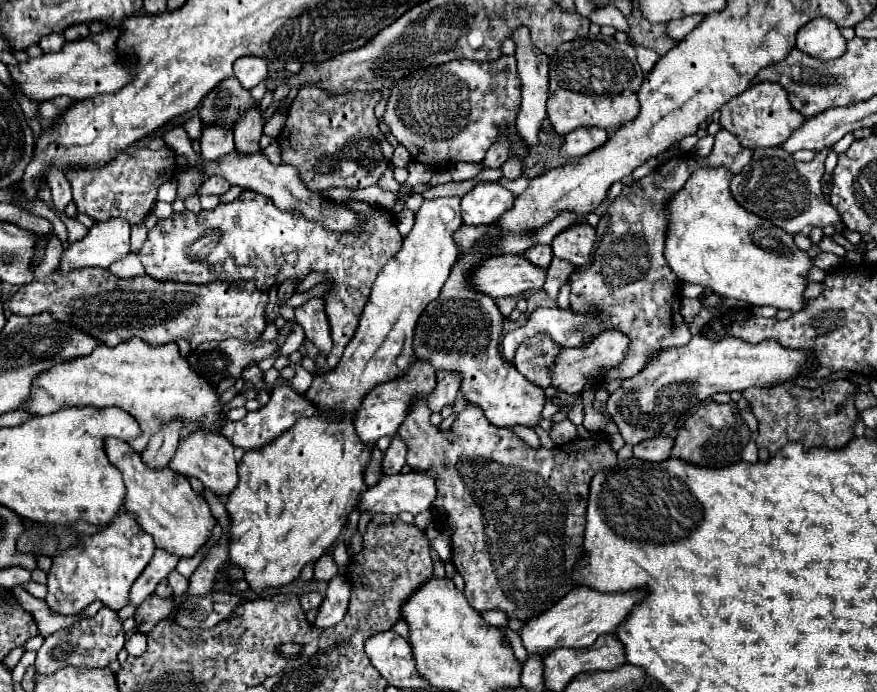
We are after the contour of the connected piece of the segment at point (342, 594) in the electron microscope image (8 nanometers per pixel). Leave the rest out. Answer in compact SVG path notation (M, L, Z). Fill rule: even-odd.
M334 576L330 582L328 582L328 590L326 590L326 596L320 604L320 610L318 610L318 616L314 620L314 628L330 628L330 626L336 626L346 610L348 610L348 600L350 600L350 586L348 582L342 578L342 576Z

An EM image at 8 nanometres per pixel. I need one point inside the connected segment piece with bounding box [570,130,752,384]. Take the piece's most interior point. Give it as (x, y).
(629, 285)

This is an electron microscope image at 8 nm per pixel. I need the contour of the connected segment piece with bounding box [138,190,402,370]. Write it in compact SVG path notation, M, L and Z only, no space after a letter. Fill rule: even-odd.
M244 190L230 204L222 202L214 210L202 210L200 214L182 212L168 220L160 220L154 230L148 232L138 254L145 273L151 278L178 283L254 280L256 286L262 286L262 290L268 292L274 284L282 284L284 280L300 282L310 272L324 274L324 282L330 284L330 288L322 298L326 300L330 336L334 342L326 362L328 368L334 370L358 328L360 314L380 268L400 250L402 240L396 218L386 208L358 200L342 202L342 206L366 220L366 226L360 228L360 232L328 232L328 228L304 220L300 212L284 212L266 196Z

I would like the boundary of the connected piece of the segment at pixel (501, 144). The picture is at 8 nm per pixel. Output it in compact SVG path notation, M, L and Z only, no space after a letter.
M500 138L486 154L486 158L482 160L482 168L500 168L506 160L508 160L508 150L510 150L510 142L504 138Z

